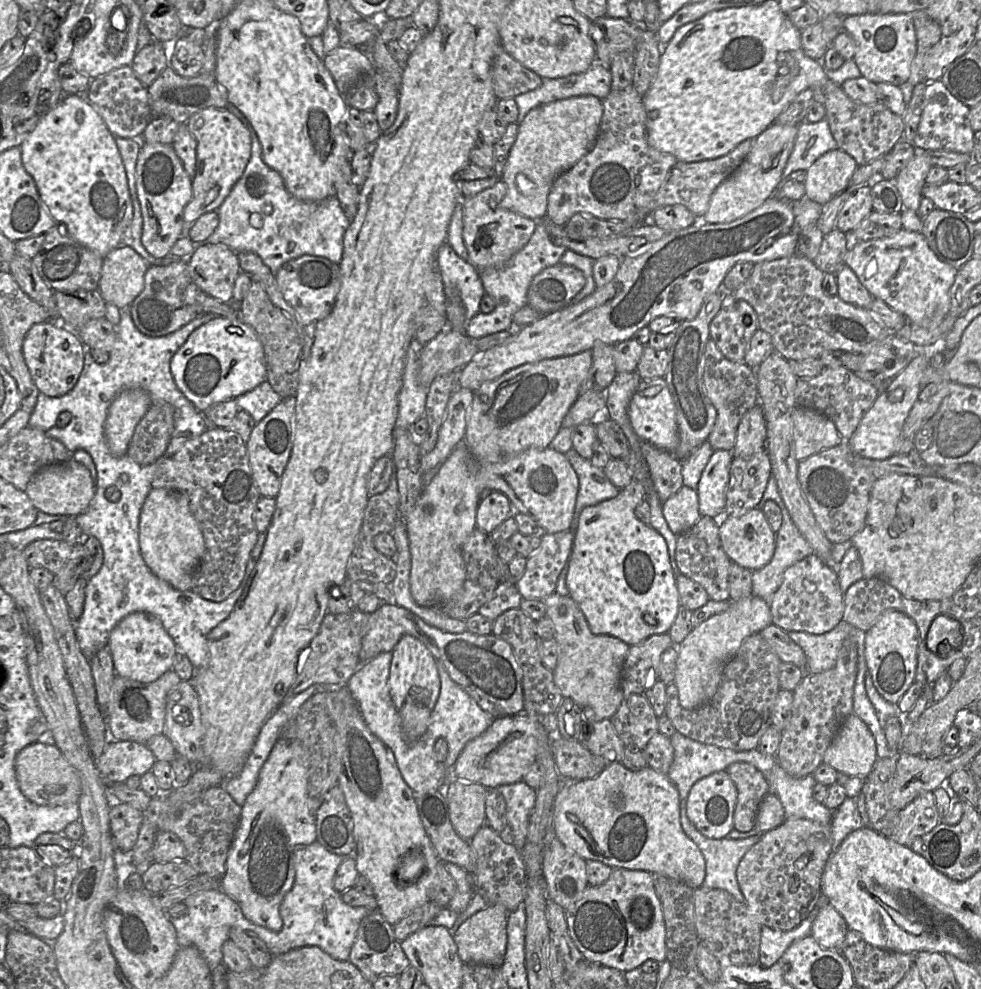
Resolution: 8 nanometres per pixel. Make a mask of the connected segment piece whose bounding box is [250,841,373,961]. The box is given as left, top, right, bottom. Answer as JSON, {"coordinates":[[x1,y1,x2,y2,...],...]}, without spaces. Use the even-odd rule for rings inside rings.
{"coordinates":[[317,841,296,847,294,884,279,908,282,929,279,932,258,926,250,929,265,943,272,957,294,948,317,946,336,960,349,960,360,922,373,910,346,904,341,893,334,888,334,877,343,859,344,856,329,852]]}

